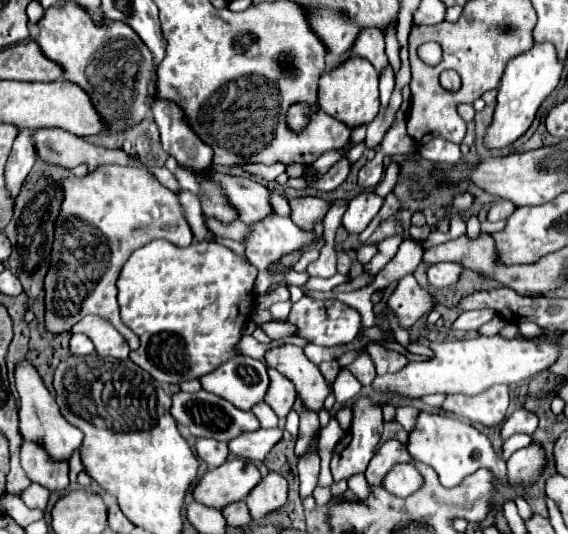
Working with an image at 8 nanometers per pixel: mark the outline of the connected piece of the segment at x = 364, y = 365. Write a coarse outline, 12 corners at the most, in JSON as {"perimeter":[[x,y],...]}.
{"perimeter":[[361,353],[347,367],[365,387],[375,379],[373,361]]}

